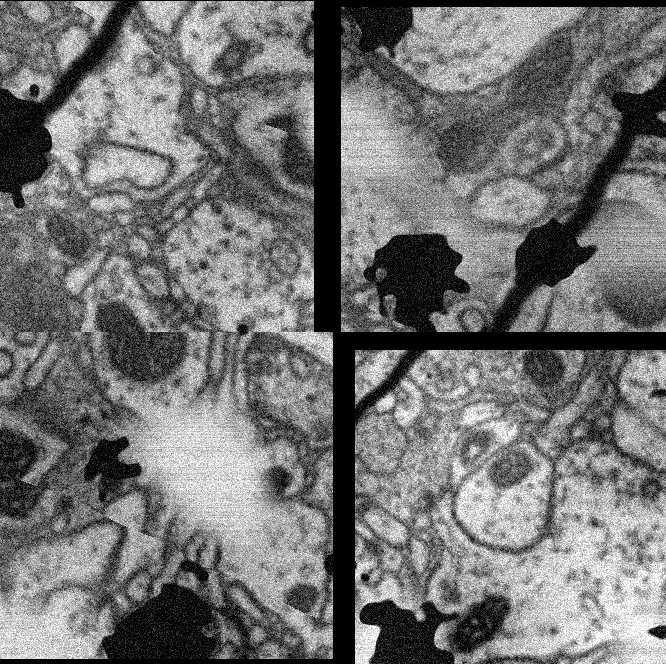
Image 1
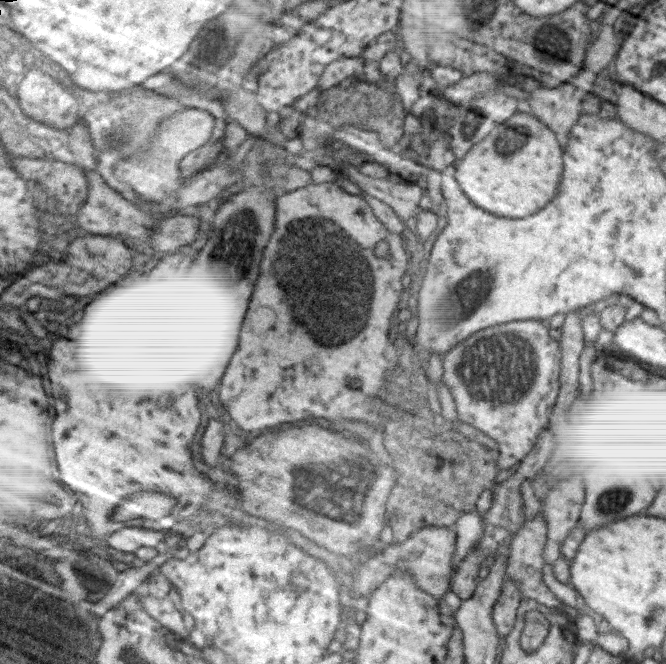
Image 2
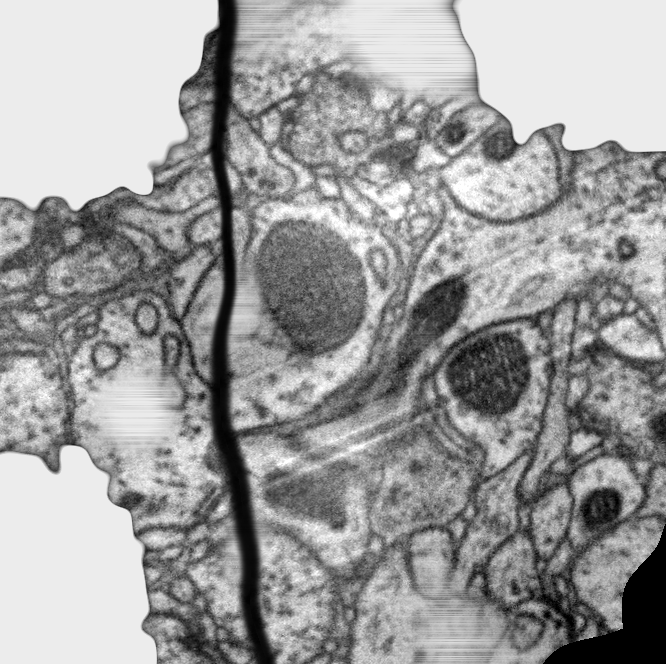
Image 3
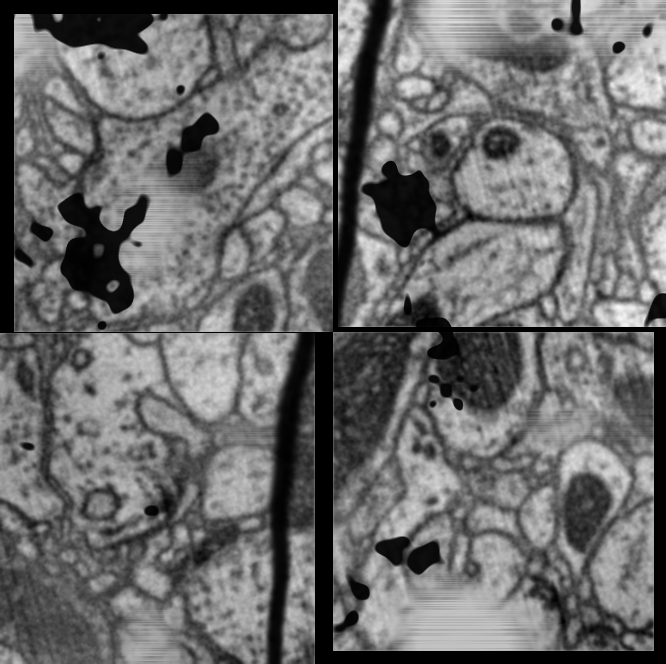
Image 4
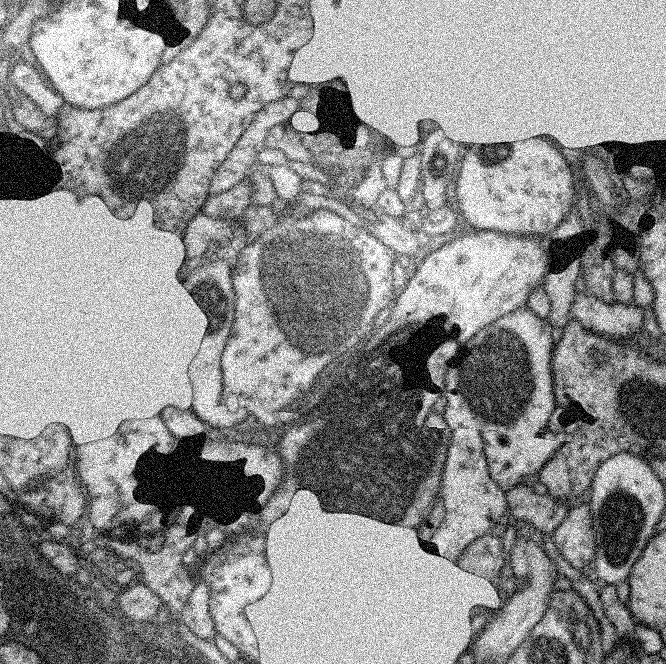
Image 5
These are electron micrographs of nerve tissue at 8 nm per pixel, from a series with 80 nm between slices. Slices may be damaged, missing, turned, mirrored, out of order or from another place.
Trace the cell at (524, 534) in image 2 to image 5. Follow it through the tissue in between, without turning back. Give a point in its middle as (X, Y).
(525, 608)

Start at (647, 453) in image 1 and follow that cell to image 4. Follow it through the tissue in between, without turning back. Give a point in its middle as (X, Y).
(650, 137)

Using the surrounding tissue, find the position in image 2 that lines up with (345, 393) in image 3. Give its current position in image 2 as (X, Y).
(359, 391)

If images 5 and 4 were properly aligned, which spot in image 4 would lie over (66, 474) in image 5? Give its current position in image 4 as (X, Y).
(42, 474)

